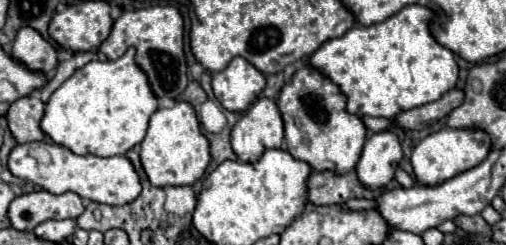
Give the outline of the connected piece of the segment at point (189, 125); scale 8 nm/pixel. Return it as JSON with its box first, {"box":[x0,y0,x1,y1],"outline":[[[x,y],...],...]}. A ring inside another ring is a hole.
{"box":[139,102,211,188],"outline":[[[177,102],[173,108],[161,108],[151,116],[147,134],[141,142],[139,158],[149,182],[157,188],[191,186],[205,174],[211,160],[209,142],[201,134],[199,120],[189,102]]]}

